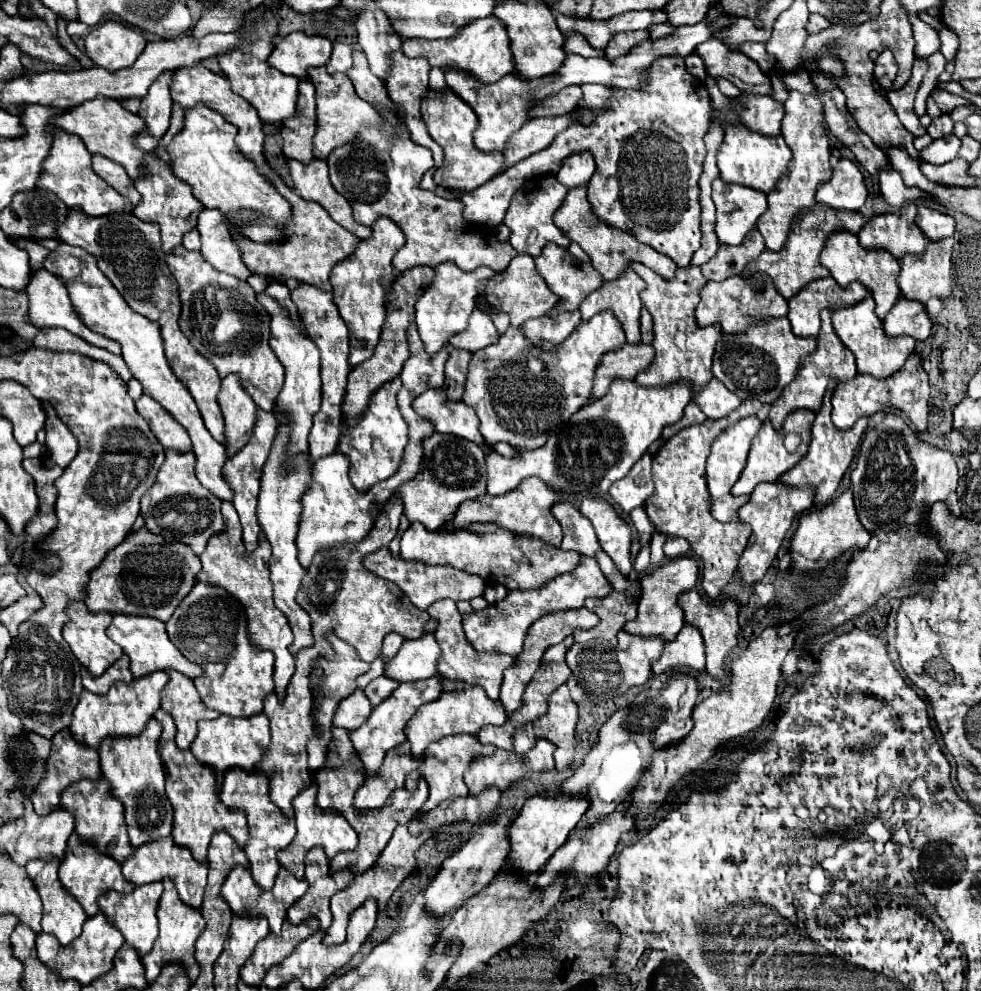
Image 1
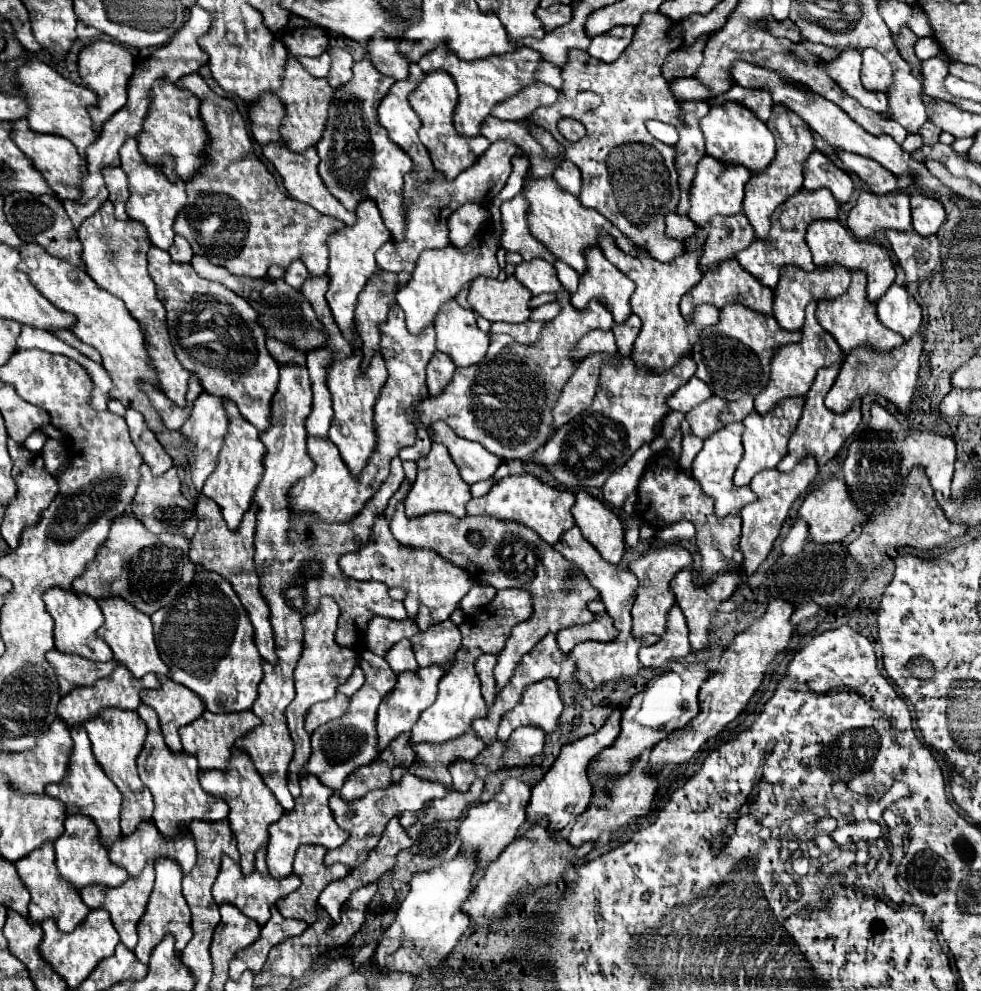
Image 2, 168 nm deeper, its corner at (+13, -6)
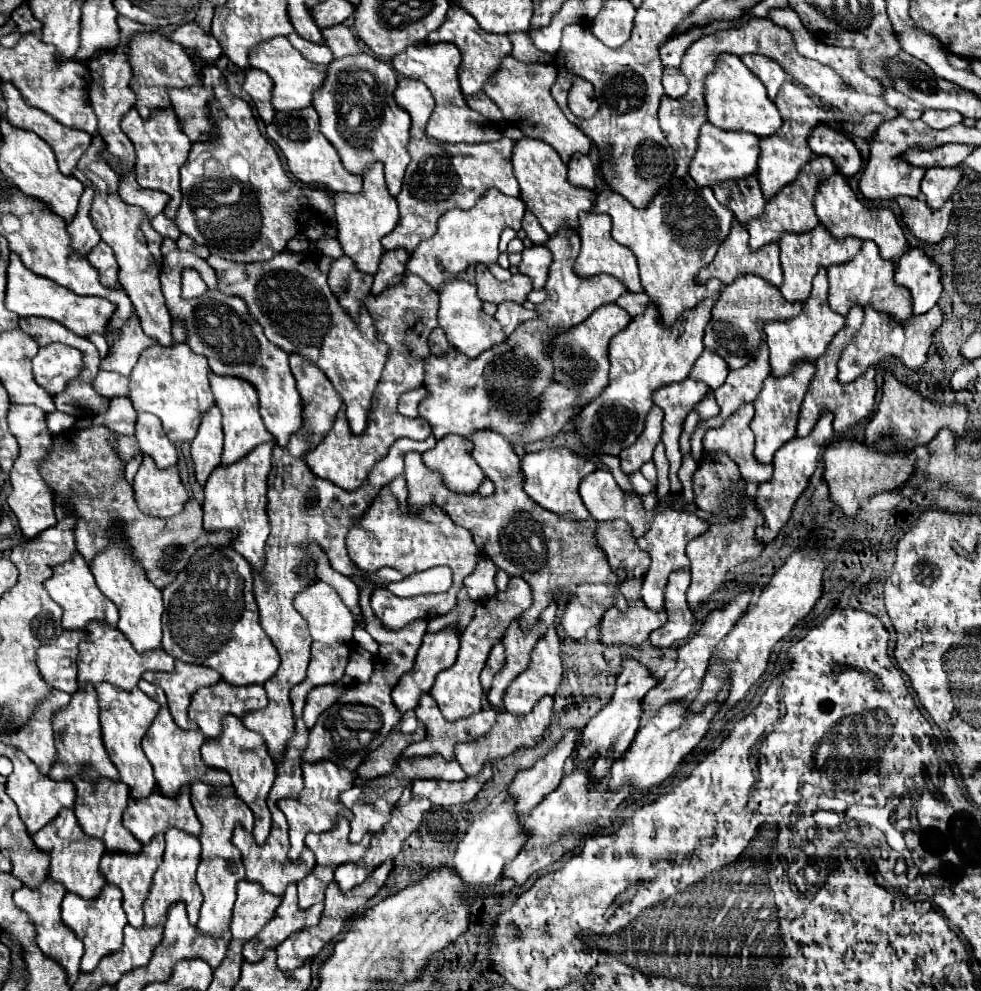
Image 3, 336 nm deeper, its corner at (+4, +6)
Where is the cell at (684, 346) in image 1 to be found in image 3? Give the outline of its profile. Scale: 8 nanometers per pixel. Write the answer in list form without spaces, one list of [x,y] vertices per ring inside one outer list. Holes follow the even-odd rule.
[[[685,176],[683,180],[673,178],[671,188],[663,188],[645,210],[637,210],[627,200],[609,188],[603,188],[595,200],[593,210],[599,214],[609,214],[613,220],[613,238],[615,242],[627,246],[637,262],[641,272],[641,284],[659,310],[661,322],[665,326],[675,324],[685,312],[695,308],[695,276],[701,268],[709,266],[715,258],[719,244],[727,238],[733,212],[721,206],[709,188],[699,188]]]

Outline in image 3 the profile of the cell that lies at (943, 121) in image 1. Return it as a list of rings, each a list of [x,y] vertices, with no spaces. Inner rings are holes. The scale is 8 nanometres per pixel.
[[[925,110],[921,120],[935,130],[943,130],[943,128],[949,128],[953,124],[959,124],[963,120],[963,116],[955,110]]]

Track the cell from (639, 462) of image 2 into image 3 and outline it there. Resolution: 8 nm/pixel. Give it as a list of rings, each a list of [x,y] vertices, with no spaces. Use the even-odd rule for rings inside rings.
[[[653,406],[651,412],[647,414],[645,430],[639,436],[639,440],[631,448],[625,448],[619,454],[619,458],[621,458],[621,470],[627,476],[631,476],[633,472],[637,472],[645,462],[651,460],[653,450],[655,450],[655,446],[659,442],[659,436],[661,436],[661,420],[663,420],[663,412],[657,406]]]

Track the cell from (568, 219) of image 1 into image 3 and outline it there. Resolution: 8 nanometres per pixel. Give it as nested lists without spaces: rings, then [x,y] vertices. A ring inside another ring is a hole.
[[[523,138],[515,142],[513,168],[521,186],[521,200],[531,206],[547,234],[553,236],[561,232],[561,228],[569,228],[573,232],[579,230],[579,212],[591,212],[597,192],[569,184],[567,166],[559,160],[557,152],[547,142],[535,138]]]

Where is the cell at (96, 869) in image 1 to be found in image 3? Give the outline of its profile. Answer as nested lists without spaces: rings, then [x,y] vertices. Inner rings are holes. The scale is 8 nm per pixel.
[[[77,778],[77,780],[73,780],[73,784],[77,788],[75,816],[77,816],[77,822],[79,822],[81,830],[87,836],[99,838],[105,844],[107,852],[117,852],[117,850],[125,852],[125,854],[141,852],[141,844],[121,824],[121,816],[127,810],[127,804],[129,804],[129,788],[127,788],[127,784],[107,780],[107,778],[101,778],[95,784],[91,784],[91,782],[83,780],[83,778]]]

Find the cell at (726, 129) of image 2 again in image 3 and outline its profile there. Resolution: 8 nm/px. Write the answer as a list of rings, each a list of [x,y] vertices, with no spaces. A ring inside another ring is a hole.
[[[723,54],[715,66],[715,70],[705,78],[705,102],[707,102],[707,116],[709,122],[717,128],[723,130],[743,130],[743,132],[753,132],[757,138],[767,138],[779,132],[783,120],[779,116],[777,106],[767,98],[767,90],[761,84],[757,76],[751,76],[751,70],[741,62],[739,56],[733,54]]]

